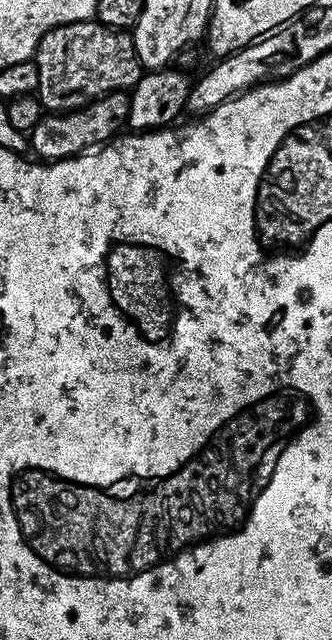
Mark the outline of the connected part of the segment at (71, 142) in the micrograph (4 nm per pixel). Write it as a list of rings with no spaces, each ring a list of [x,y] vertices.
[[[108,93],[104,97],[89,100],[71,111],[52,111],[44,115],[30,132],[30,149],[45,162],[61,161],[67,157],[79,157],[85,151],[95,150],[112,140],[127,126],[130,115],[129,94]]]

